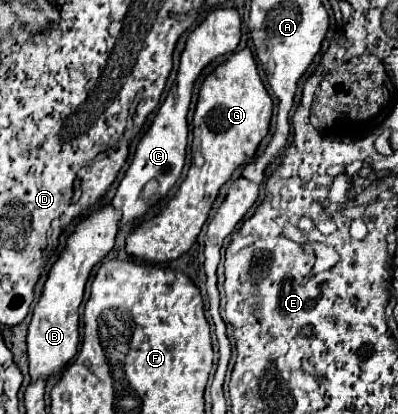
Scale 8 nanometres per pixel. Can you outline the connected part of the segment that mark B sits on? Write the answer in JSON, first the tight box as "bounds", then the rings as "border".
{"bounds":[28,205,120,379],"border":[[[112,205],[92,211],[88,217],[80,219],[76,229],[68,235],[66,247],[60,251],[52,269],[48,271],[48,279],[44,283],[42,295],[34,307],[34,315],[28,327],[28,365],[30,377],[48,379],[52,373],[58,373],[66,367],[66,363],[76,355],[80,343],[80,317],[78,307],[82,303],[84,285],[90,277],[90,271],[96,263],[100,263],[108,251],[114,247],[114,237],[118,233],[120,211]]]}

